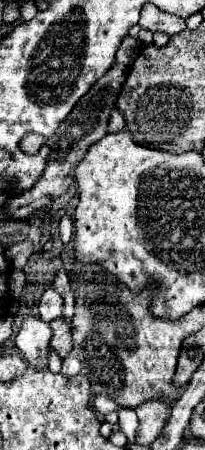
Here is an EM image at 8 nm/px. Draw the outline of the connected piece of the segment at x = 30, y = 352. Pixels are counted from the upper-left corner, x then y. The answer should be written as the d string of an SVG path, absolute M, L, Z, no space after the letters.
M24 314L22 326L16 336L16 346L20 348L22 356L32 366L46 366L46 352L50 348L50 336L52 330L46 322L42 322L38 316Z

